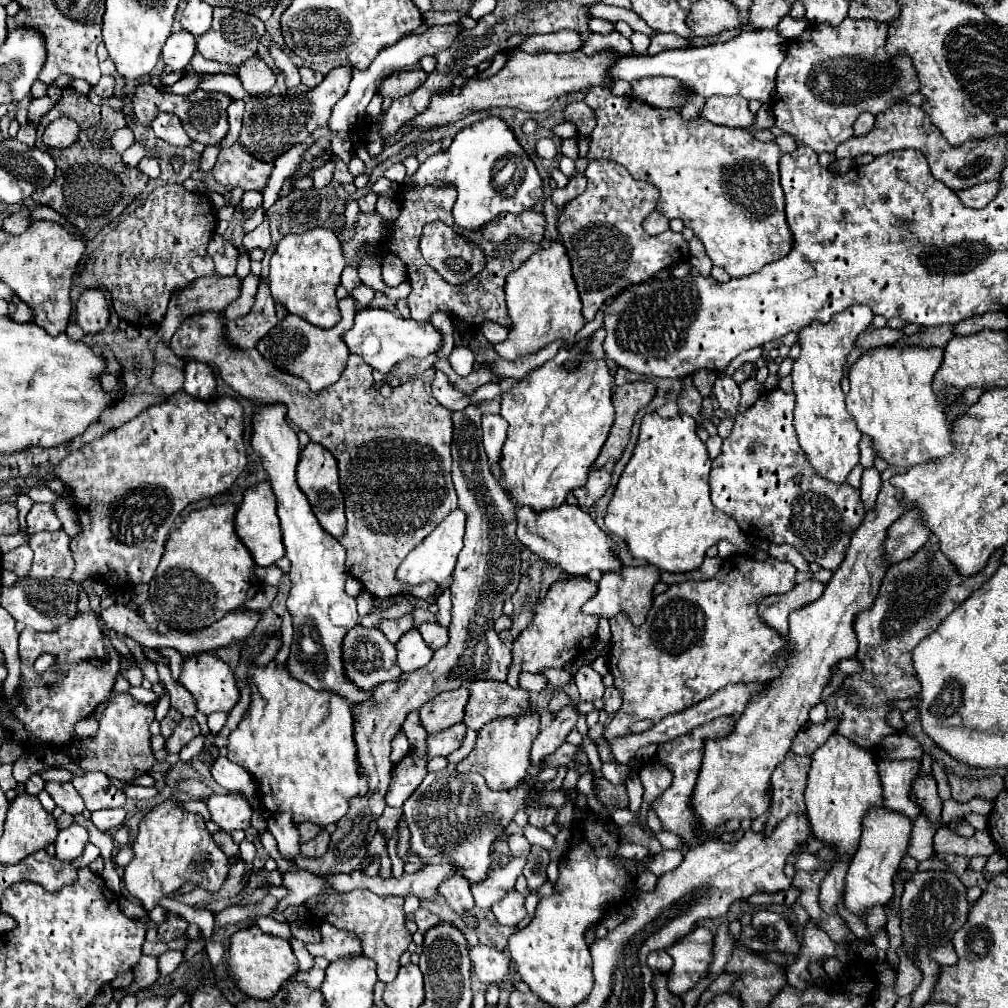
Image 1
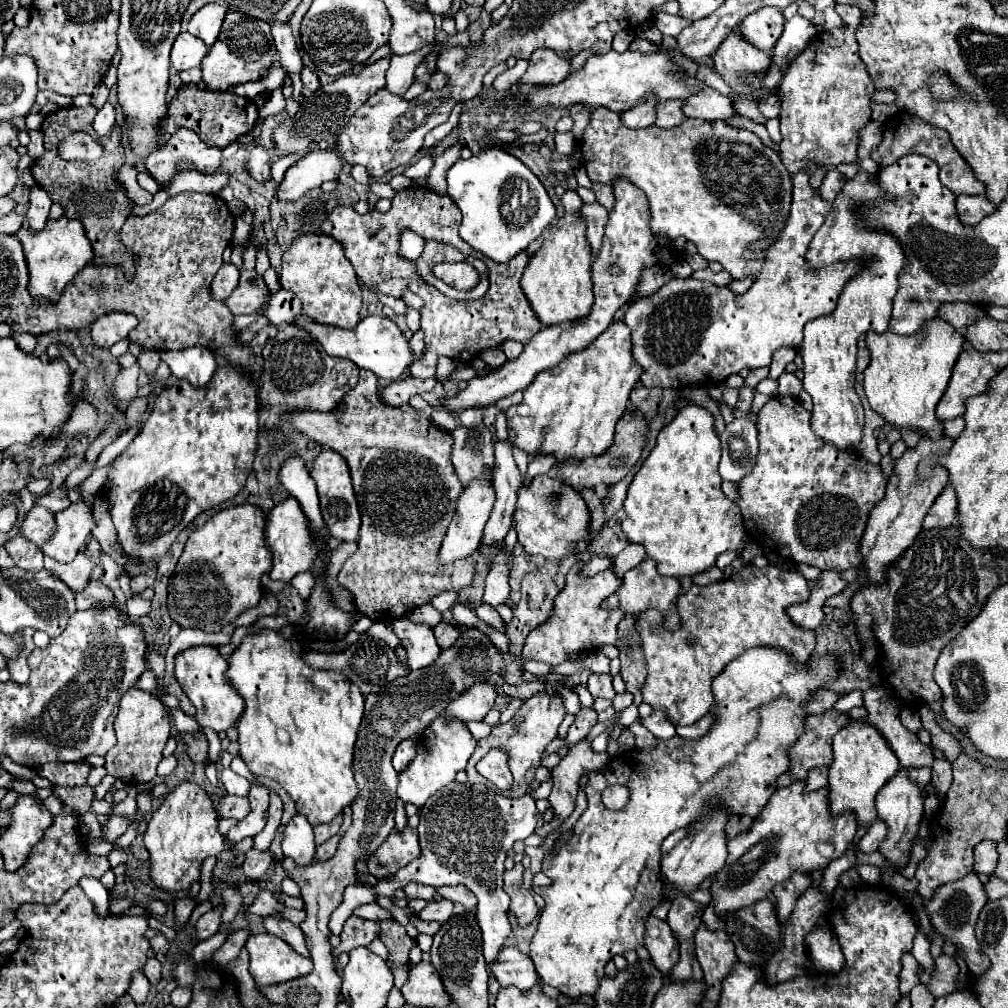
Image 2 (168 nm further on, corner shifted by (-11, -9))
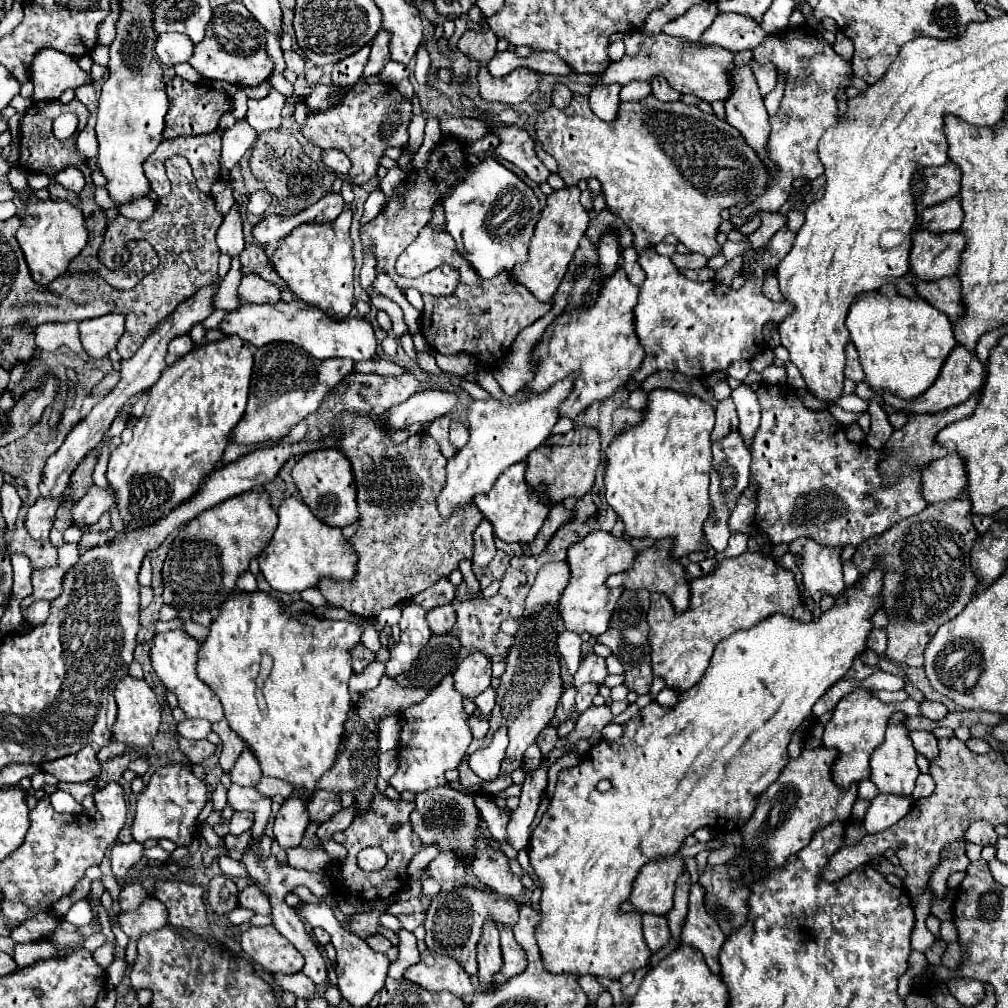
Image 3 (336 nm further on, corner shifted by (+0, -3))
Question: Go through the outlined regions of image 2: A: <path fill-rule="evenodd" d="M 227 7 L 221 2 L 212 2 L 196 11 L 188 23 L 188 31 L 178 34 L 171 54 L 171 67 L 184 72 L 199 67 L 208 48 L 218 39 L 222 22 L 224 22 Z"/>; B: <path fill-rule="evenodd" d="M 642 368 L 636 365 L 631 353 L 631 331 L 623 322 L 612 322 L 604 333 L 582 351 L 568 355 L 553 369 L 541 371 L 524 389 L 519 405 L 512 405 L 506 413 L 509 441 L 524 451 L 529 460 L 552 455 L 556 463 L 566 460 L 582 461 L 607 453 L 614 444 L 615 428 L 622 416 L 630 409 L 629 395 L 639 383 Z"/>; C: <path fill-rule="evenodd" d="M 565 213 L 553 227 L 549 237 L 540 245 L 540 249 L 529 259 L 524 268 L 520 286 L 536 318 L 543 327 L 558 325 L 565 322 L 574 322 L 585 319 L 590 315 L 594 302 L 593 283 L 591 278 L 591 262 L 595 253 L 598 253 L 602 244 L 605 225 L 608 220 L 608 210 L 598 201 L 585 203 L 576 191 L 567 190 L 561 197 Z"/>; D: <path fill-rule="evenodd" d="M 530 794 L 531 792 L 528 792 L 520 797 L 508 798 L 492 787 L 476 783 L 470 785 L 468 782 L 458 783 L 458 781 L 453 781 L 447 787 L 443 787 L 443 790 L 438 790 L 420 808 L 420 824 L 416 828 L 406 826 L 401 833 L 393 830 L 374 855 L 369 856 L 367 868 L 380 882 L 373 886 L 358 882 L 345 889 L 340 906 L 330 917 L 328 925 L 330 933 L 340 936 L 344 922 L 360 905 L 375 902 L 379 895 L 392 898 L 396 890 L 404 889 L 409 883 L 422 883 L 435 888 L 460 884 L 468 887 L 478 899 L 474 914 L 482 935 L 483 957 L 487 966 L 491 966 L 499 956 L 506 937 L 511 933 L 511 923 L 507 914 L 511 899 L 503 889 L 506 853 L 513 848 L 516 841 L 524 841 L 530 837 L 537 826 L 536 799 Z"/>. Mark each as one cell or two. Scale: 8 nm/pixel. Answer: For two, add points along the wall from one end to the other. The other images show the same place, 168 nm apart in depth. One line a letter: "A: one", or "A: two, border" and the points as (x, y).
A: two, border (186, 31), (197, 36), (208, 47)
B: one
C: two, border (584, 203), (579, 207), (578, 216), (585, 225), (585, 238), (593, 254)
D: two, border (416, 827), (420, 849), (418, 856), (394, 873), (388, 874), (380, 880)

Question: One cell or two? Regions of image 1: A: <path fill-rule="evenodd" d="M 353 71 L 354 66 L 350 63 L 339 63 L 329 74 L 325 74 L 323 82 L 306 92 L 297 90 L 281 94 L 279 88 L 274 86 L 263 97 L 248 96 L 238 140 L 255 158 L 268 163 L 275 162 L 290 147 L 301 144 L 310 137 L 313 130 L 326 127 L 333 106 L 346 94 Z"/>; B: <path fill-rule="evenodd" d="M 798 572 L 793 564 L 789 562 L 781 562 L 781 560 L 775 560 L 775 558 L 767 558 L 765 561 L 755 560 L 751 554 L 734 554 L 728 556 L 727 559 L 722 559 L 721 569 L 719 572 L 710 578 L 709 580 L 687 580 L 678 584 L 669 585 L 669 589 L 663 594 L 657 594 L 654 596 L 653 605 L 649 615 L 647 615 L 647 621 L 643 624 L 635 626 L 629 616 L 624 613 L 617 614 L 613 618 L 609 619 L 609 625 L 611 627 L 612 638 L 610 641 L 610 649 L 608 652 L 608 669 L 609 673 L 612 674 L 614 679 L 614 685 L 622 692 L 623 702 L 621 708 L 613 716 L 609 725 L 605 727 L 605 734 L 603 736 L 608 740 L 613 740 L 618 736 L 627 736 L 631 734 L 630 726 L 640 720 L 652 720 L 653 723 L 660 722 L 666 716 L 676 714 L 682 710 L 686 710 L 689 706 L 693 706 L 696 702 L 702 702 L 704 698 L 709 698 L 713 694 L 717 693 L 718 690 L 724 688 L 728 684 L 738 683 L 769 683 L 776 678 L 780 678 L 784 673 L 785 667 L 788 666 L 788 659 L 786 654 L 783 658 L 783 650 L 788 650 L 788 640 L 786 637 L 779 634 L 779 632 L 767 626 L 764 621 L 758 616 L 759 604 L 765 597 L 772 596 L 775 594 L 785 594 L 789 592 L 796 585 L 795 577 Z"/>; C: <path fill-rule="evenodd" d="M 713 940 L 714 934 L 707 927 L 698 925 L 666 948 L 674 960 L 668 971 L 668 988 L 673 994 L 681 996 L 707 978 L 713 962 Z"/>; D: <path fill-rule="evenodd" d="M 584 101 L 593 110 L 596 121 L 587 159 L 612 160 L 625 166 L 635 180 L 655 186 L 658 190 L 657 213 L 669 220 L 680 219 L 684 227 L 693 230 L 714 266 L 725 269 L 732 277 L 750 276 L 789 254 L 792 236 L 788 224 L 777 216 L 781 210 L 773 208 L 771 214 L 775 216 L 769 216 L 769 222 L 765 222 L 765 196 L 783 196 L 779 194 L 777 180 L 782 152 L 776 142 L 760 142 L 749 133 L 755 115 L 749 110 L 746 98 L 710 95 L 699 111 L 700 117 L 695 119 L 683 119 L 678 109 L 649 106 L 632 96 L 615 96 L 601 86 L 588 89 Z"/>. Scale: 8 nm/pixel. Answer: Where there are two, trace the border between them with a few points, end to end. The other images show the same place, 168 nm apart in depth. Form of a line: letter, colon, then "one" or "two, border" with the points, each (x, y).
A: one
B: one
C: one
D: two, border (699, 117), (703, 117), (712, 123), (745, 127), (747, 129)

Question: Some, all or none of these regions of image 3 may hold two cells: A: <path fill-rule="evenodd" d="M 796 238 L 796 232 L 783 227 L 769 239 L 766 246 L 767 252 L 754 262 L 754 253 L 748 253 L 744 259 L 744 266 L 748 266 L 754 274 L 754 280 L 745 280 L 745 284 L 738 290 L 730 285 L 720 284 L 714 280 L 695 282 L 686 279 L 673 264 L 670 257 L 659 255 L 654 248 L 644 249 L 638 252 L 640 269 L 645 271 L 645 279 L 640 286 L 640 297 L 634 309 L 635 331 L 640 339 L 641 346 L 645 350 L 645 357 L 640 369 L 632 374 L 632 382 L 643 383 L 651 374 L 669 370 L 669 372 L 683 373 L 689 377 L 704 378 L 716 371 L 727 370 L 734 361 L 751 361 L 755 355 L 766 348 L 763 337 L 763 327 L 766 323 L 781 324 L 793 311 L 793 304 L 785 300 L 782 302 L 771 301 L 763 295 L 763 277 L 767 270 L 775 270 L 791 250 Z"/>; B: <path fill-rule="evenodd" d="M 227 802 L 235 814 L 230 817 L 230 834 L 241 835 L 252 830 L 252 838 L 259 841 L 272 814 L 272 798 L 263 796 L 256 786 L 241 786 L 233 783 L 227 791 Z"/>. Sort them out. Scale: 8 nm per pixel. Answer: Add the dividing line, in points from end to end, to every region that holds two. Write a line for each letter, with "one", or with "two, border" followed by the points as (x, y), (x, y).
A: one
B: two, border (235, 812), (243, 809), (248, 810), (253, 815), (252, 829)

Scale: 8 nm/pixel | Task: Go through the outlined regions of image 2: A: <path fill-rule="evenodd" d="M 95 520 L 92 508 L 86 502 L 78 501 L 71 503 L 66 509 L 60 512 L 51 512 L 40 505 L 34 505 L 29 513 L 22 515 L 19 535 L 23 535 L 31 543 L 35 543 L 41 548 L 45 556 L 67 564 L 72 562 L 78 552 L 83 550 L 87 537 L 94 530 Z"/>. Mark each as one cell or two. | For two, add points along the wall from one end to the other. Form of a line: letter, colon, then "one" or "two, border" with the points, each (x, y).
A: two, border (55, 512), (53, 515), (54, 529), (41, 548)

